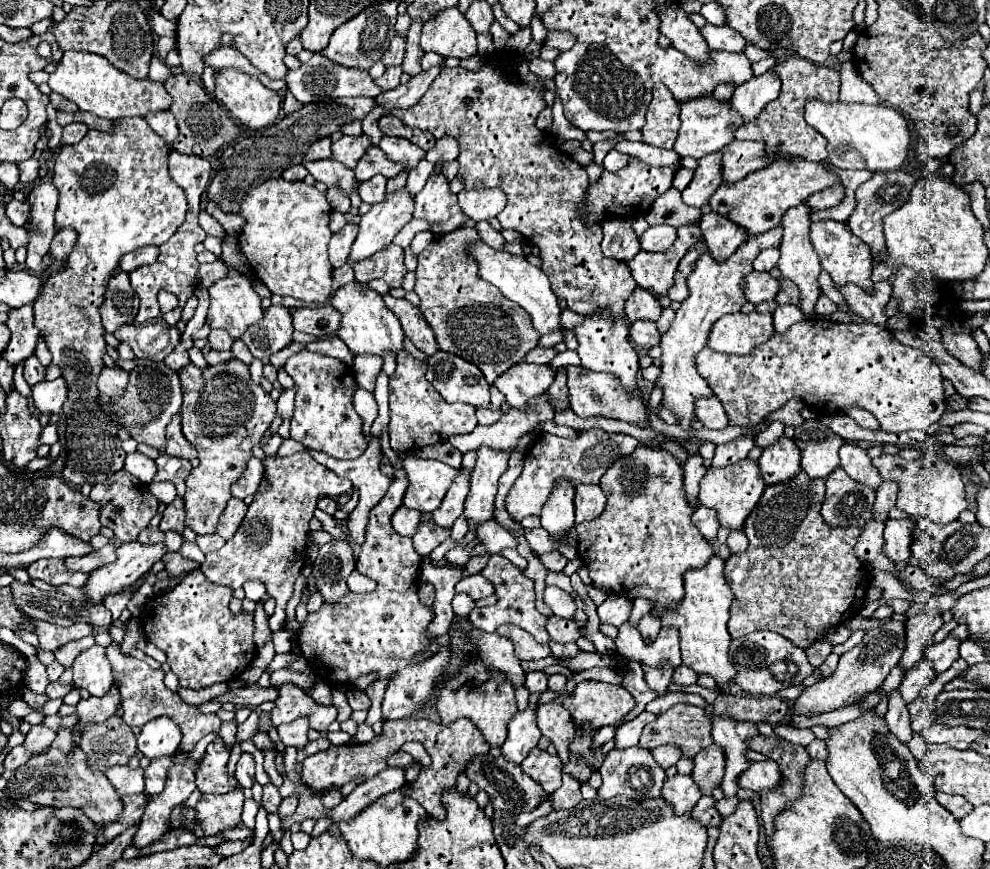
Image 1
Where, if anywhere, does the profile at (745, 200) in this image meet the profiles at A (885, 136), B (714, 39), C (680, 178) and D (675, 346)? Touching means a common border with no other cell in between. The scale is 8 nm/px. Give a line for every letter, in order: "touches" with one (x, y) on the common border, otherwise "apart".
A: touches (829, 164)
B: apart
C: apart
D: touches (764, 232)

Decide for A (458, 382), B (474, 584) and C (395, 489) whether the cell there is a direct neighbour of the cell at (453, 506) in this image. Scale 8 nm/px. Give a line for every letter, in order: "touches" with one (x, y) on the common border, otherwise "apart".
A: apart
B: apart
C: apart

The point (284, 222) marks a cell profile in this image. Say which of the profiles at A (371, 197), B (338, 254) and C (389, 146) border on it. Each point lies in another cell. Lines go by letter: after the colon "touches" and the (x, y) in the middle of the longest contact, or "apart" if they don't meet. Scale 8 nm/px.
A: apart
B: touches (327, 252)
C: apart

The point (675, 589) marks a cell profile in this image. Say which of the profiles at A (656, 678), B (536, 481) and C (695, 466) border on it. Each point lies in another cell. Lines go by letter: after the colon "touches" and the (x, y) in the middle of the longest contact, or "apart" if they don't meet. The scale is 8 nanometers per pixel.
A: apart
B: touches (616, 461)
C: touches (684, 490)

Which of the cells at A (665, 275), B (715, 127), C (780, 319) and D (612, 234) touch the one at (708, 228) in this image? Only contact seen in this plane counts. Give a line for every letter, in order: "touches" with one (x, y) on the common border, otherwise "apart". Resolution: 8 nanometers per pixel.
A: touches (700, 230)
B: apart
C: apart
D: apart

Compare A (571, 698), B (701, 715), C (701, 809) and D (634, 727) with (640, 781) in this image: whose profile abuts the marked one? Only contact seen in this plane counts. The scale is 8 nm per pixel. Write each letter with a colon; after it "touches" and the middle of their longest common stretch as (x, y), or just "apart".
A: apart
B: touches (643, 747)
C: apart
D: touches (625, 747)

